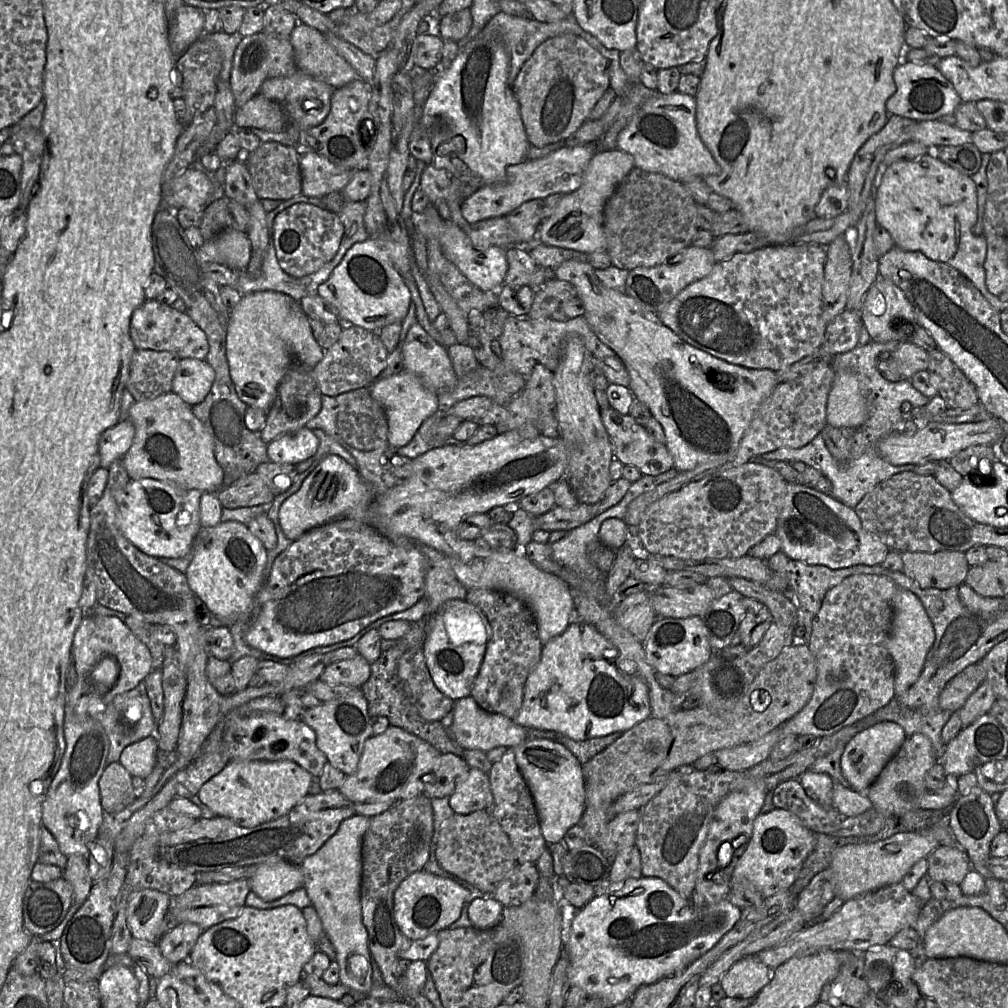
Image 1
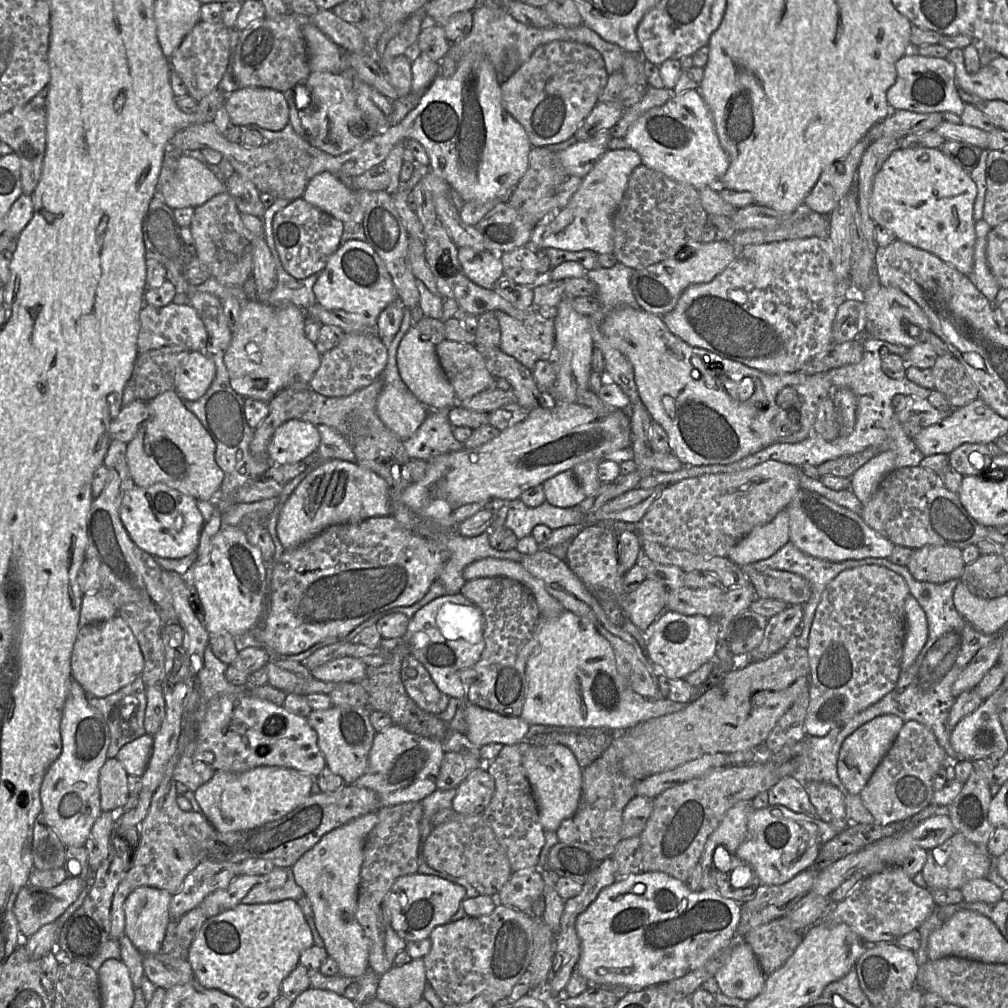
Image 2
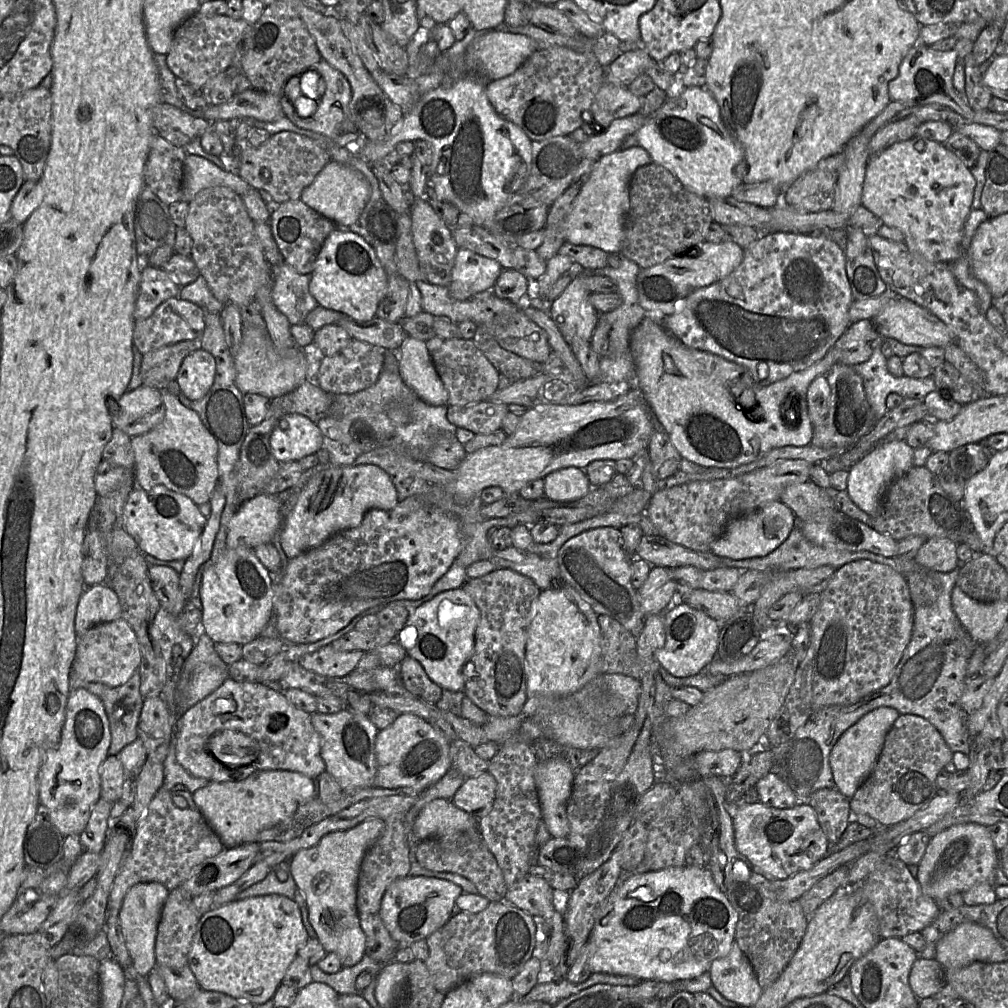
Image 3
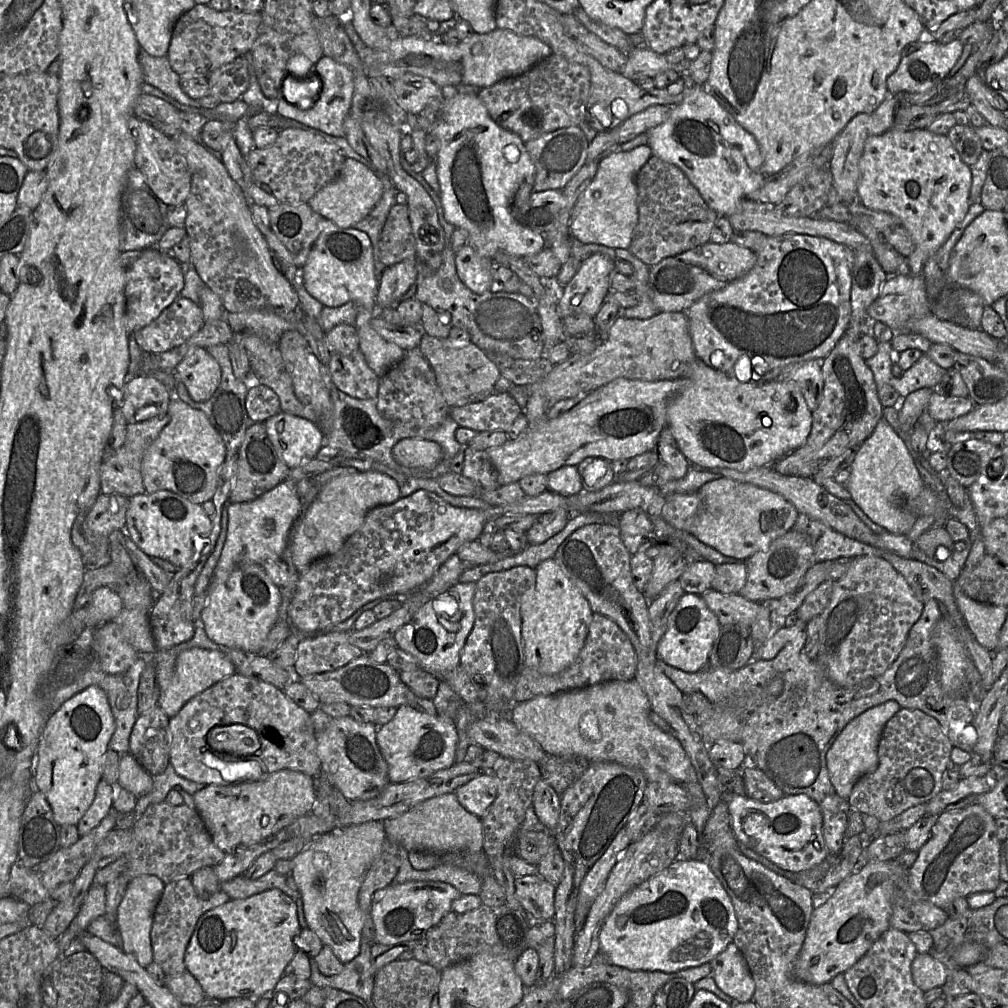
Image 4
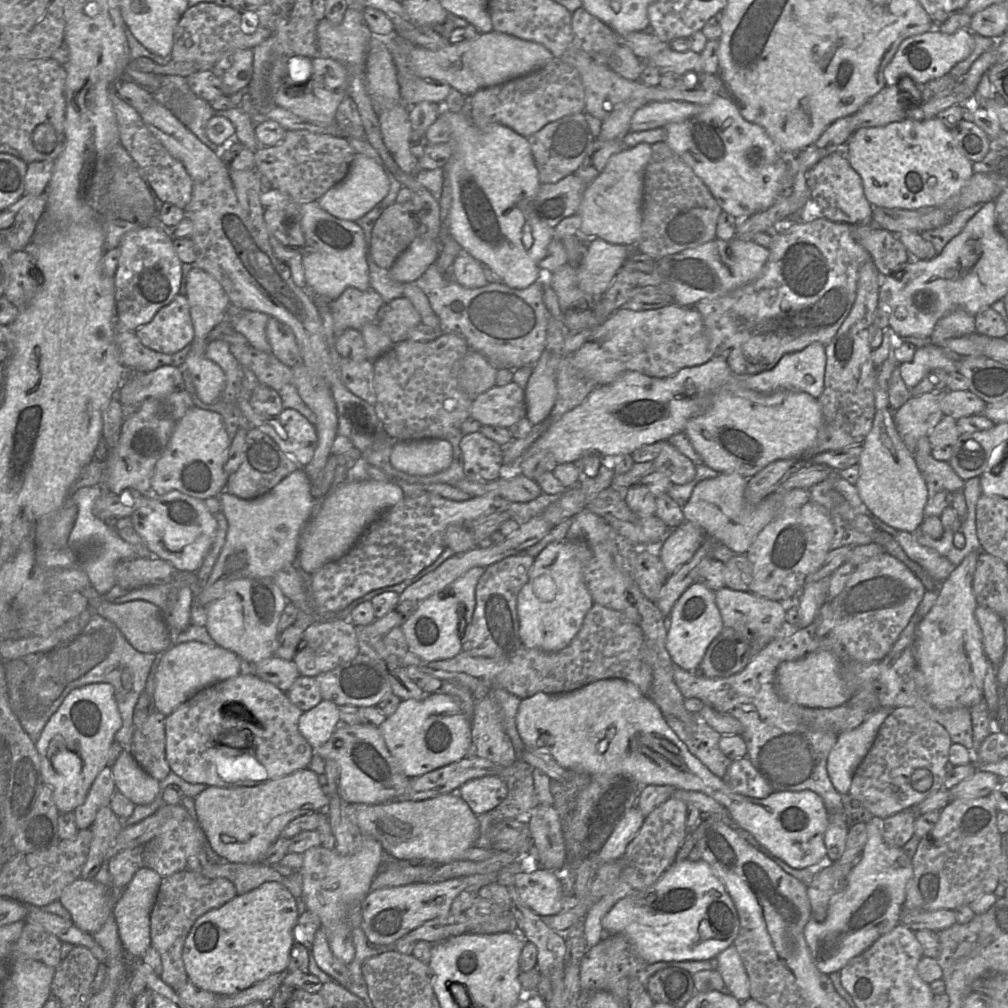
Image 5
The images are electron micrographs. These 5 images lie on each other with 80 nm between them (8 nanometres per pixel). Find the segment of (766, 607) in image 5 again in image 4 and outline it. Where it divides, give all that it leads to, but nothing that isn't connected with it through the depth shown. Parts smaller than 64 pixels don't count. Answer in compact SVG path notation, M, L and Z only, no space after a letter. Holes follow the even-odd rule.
M710 589L702 595L708 608L717 616L721 626L743 624L752 626L760 603L750 601L741 594L724 594Z

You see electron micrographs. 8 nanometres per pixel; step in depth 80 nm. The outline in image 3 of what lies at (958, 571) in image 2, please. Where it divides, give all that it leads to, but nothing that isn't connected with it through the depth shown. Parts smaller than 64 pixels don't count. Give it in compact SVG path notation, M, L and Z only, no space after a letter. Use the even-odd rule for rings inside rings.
M928 538L919 548L915 561L929 571L950 572L959 565L957 544L948 538Z

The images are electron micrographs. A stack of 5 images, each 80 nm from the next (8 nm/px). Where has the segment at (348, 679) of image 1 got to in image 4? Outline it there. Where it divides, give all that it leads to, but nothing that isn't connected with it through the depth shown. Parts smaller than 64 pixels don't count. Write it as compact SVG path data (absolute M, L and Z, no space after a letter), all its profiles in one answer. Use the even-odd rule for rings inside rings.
M349 632L308 635L299 641L293 674L305 677L336 670L364 652L349 641Z

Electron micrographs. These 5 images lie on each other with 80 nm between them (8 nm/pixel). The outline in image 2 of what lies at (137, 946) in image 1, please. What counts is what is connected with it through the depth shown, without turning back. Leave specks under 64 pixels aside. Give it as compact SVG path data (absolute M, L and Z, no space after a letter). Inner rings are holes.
M162 952L143 956L145 975L157 987L166 990L194 979L194 972L186 958L177 958Z

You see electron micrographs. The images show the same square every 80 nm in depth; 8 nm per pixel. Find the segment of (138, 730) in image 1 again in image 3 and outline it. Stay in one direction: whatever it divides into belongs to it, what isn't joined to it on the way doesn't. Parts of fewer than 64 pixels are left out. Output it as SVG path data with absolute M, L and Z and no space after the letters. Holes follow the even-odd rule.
M138 668L123 685L109 687L74 677L71 669L70 689L83 688L99 697L104 705L111 732L108 755L117 755L138 738L137 724L144 704L140 694L140 680Z

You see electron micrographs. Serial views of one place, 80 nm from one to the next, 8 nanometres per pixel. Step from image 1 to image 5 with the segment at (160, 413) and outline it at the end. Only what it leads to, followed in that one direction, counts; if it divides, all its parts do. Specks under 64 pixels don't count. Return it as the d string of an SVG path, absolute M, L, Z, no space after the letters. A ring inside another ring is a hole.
M191 407L175 426L155 465L151 479L151 496L160 496L175 490L202 501L218 497L224 491L228 479L224 465L230 445L230 437L218 413Z

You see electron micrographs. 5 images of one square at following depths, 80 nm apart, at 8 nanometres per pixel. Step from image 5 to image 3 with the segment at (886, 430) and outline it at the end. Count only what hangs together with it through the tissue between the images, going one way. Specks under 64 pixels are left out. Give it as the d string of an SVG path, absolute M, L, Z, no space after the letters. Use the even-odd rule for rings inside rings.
M904 440L881 443L851 467L846 492L861 510L872 517L879 512L890 483L913 466L913 449Z

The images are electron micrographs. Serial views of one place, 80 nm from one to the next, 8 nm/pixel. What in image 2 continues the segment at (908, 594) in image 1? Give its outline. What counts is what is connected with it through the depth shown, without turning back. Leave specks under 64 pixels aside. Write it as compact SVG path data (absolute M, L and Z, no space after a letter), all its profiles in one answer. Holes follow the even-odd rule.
M909 594L906 597L904 609L906 616L906 635L904 639L901 670L908 669L915 662L928 639L928 623L926 614L913 595Z

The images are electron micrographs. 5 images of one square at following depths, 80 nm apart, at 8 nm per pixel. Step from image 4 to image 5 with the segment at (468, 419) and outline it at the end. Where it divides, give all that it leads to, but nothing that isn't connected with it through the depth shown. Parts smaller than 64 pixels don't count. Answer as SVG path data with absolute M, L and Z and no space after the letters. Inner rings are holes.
M513 380L504 386L493 386L472 400L469 416L481 426L509 428L526 415L526 404L523 389Z

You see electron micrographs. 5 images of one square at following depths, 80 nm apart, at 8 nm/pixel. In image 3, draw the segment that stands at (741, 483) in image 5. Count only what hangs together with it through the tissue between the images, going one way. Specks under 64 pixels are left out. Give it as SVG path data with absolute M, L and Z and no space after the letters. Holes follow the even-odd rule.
M781 500L769 502L760 509L731 521L724 533L711 545L711 552L732 560L764 557L785 542L797 523L794 512Z

